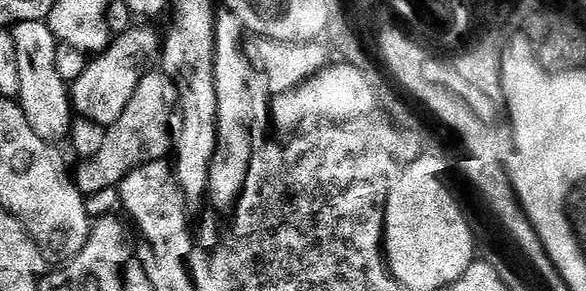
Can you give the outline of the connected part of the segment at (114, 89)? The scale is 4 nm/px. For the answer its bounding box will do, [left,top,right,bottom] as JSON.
[71,33,142,128]

